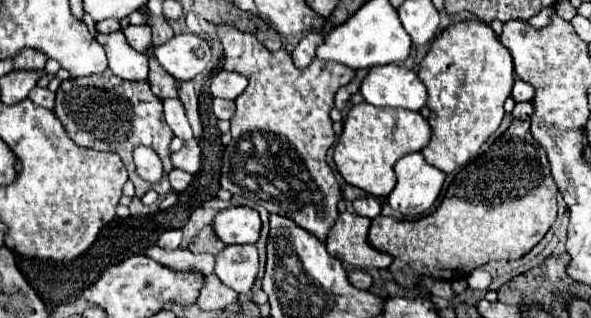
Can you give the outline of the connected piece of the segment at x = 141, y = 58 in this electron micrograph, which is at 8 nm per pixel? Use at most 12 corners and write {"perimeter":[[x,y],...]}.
{"perimeter":[[96,31],[112,73],[148,79],[148,55],[132,49],[122,31]]}

